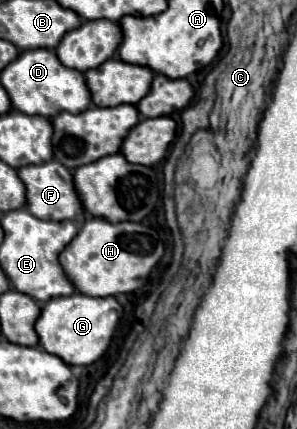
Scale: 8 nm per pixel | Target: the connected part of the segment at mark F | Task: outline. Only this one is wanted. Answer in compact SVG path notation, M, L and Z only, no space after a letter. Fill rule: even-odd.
M47 161L41 165L25 165L17 169L19 179L25 183L27 189L27 209L37 219L75 219L83 209L79 207L79 199L75 199L75 189L71 187L71 171L65 169L61 163Z

